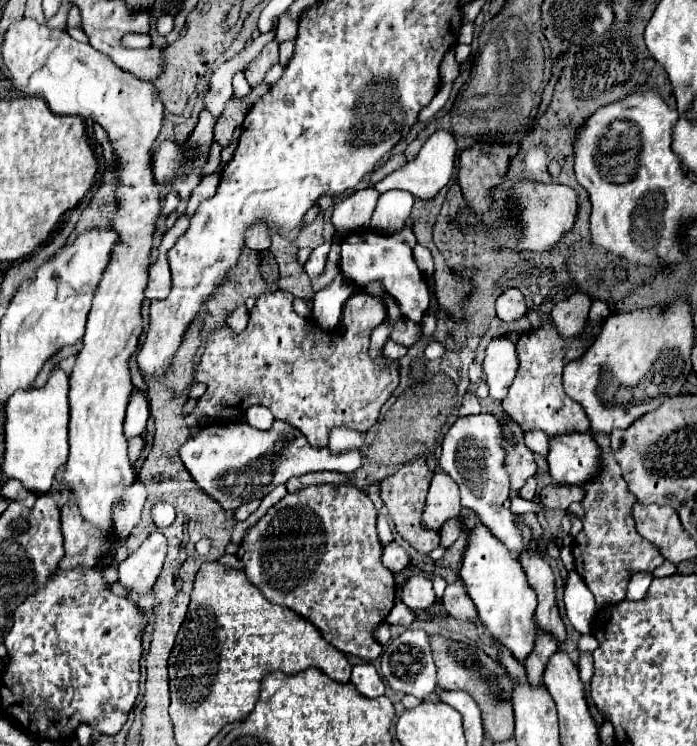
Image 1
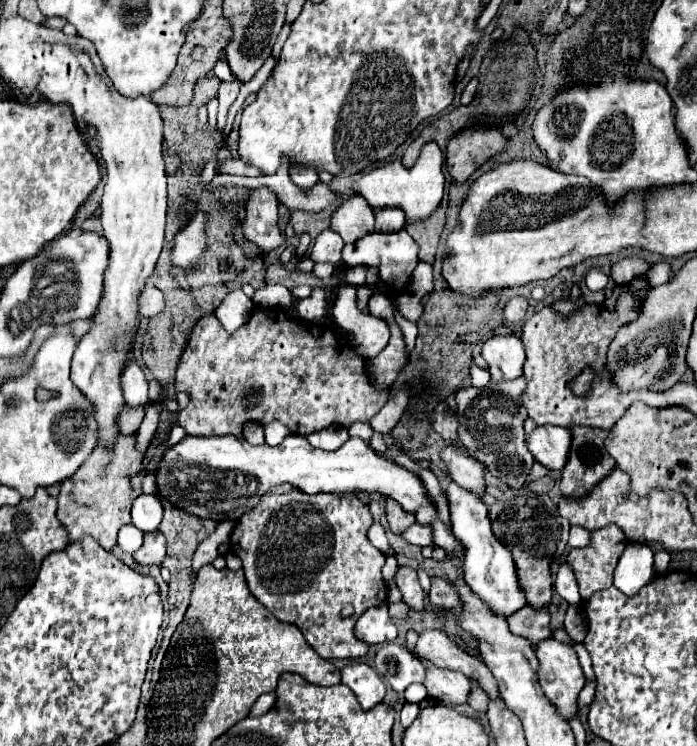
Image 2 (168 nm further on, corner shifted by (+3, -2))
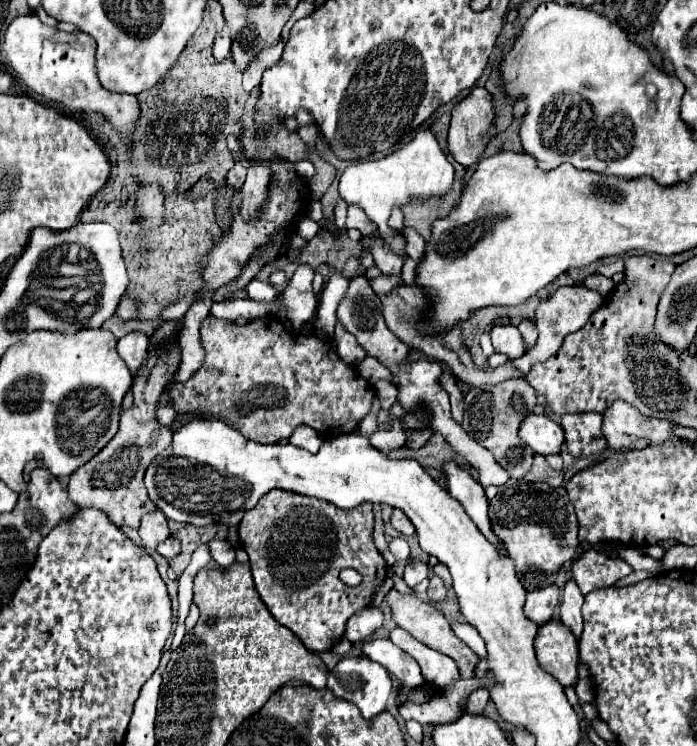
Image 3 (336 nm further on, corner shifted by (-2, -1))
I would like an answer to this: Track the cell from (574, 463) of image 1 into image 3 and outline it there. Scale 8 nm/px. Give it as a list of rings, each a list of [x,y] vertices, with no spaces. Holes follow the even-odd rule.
[[[530,413],[520,425],[520,439],[540,455],[558,455],[564,445],[564,429],[546,415]]]

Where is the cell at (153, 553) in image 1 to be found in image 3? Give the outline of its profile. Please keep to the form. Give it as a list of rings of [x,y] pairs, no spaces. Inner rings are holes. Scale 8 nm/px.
[[[156,509],[156,511],[142,517],[138,533],[140,533],[140,539],[142,539],[142,547],[146,551],[156,551],[156,547],[170,537],[168,519],[164,517],[164,513],[160,513]]]

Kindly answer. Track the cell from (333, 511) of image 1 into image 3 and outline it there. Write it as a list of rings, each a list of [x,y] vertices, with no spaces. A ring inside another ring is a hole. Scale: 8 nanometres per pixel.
[[[272,489],[272,493],[266,493],[254,509],[244,513],[244,519],[238,525],[238,543],[250,555],[256,591],[274,619],[298,635],[306,649],[314,653],[332,651],[344,637],[348,619],[354,613],[366,609],[372,603],[378,587],[384,583],[386,561],[372,541],[372,527],[372,503],[364,503],[346,511],[336,509],[336,505],[328,505],[328,501],[316,501],[312,497],[288,493],[284,489]],[[346,567],[352,567],[362,575],[360,585],[348,587],[340,581],[338,573]]]

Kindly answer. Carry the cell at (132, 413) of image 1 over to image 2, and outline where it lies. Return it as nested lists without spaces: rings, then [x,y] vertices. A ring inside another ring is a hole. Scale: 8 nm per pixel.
[[[129,358],[123,366],[121,390],[123,390],[125,402],[129,406],[139,406],[139,404],[149,402],[149,398],[147,398],[147,380],[145,380],[143,368],[133,358]]]

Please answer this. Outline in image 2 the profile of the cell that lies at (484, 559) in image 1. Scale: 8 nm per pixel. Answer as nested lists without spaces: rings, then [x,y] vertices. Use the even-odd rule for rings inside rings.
[[[451,482],[447,486],[445,496],[449,500],[453,532],[459,538],[459,542],[463,544],[463,548],[465,548],[465,558],[463,558],[465,582],[497,614],[509,616],[515,610],[523,608],[527,604],[527,600],[525,600],[525,594],[519,588],[517,570],[515,570],[511,552],[491,532],[491,522],[489,522],[489,516],[487,516],[487,506],[483,504],[483,500],[477,498],[475,494],[471,494],[469,490],[459,488],[455,482]]]

